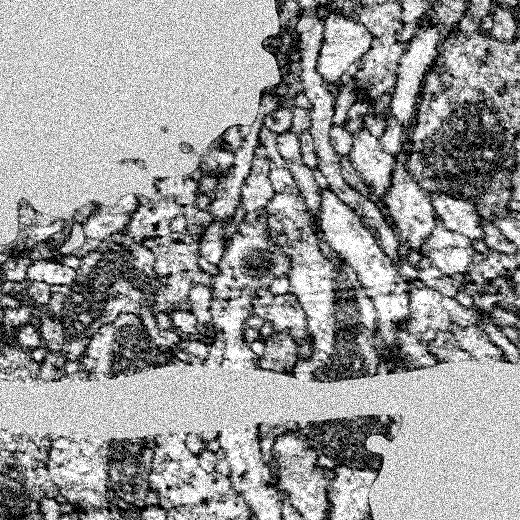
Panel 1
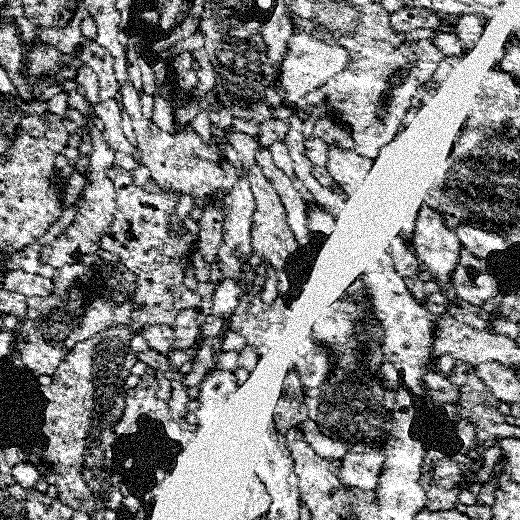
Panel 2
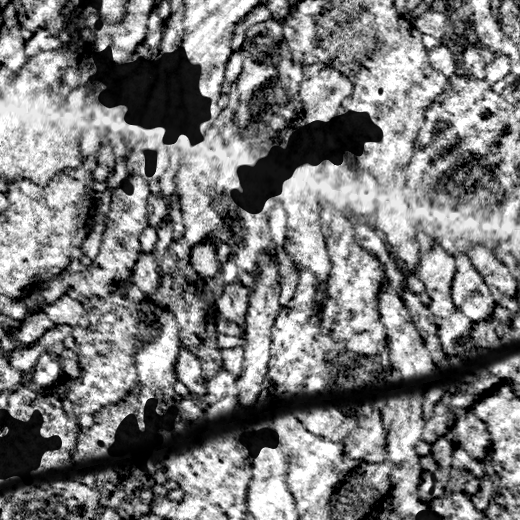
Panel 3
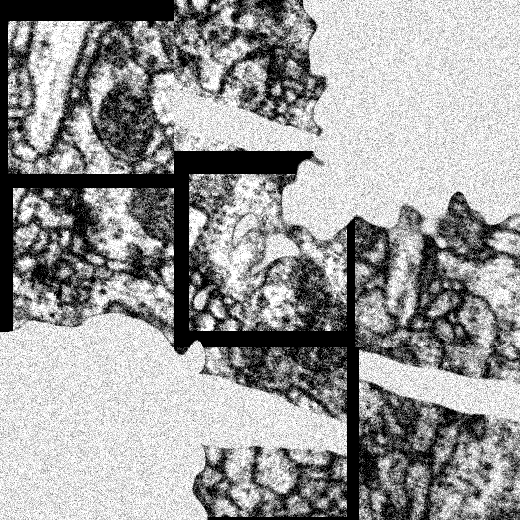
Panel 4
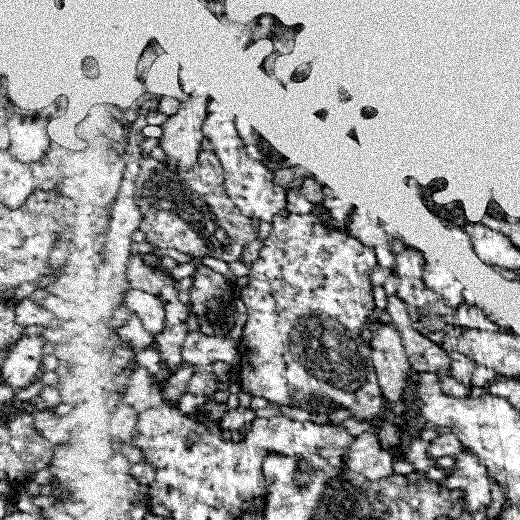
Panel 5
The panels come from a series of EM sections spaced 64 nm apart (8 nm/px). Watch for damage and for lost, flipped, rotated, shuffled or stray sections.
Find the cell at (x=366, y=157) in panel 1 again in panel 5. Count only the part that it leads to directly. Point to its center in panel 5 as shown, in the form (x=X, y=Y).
(x=364, y=226)

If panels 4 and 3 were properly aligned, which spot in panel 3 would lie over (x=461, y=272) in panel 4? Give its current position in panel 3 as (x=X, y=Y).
(x=461, y=393)

